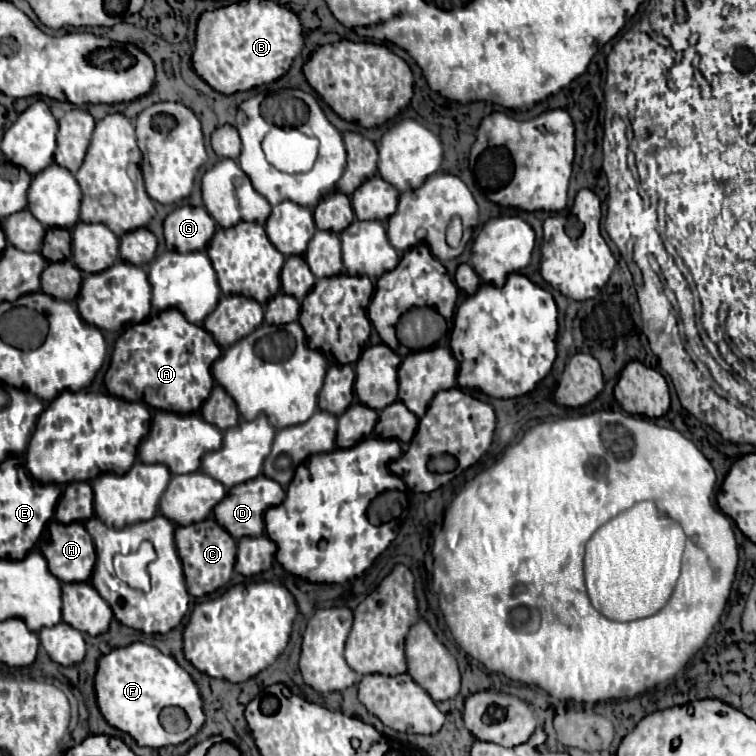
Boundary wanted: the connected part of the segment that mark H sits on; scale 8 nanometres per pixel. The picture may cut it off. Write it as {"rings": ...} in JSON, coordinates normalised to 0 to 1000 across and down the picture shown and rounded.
{"rings":[[[69,690],[66,714],[56,720],[66,757],[82,770],[114,770],[122,762],[127,730],[111,693]]]}

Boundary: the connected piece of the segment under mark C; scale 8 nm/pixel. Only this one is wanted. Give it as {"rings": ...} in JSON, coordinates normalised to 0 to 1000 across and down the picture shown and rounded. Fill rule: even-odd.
{"rings":[[[283,685],[251,696],[233,696],[233,725],[243,746],[246,775],[254,788],[265,791],[280,786],[304,767],[312,741],[312,714],[299,701],[294,701]]]}

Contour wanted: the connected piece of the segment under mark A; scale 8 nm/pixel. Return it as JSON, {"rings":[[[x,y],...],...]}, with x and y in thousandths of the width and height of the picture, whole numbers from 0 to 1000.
{"rings":[[[214,410],[167,434],[153,450],[138,508],[146,521],[167,529],[188,529],[201,542],[254,548],[265,542],[283,511],[278,484],[288,471],[291,460],[270,434],[249,426],[235,410]]]}

